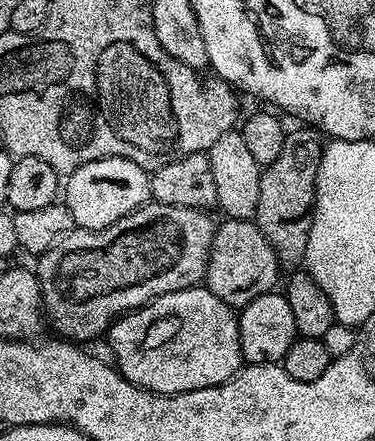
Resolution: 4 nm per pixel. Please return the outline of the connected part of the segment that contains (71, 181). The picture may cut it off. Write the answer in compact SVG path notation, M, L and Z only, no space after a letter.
M108 157L99 159L95 163L87 163L79 167L75 172L68 174L63 185L63 203L71 211L73 224L79 229L106 229L114 225L119 219L123 219L129 213L141 208L150 200L149 192L150 174L141 169L135 163L131 163L122 157Z

